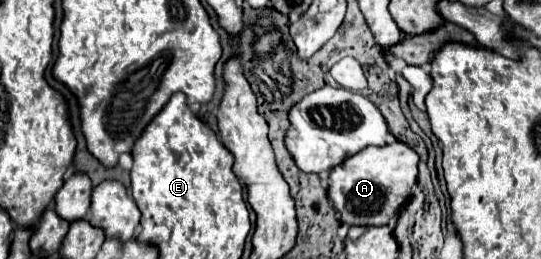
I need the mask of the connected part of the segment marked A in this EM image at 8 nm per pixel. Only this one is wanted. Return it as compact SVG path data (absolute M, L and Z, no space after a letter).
M394 140L384 146L368 146L354 156L348 156L340 166L330 170L328 198L336 212L342 214L342 222L356 226L384 226L398 214L408 200L418 176L418 158L404 142Z

